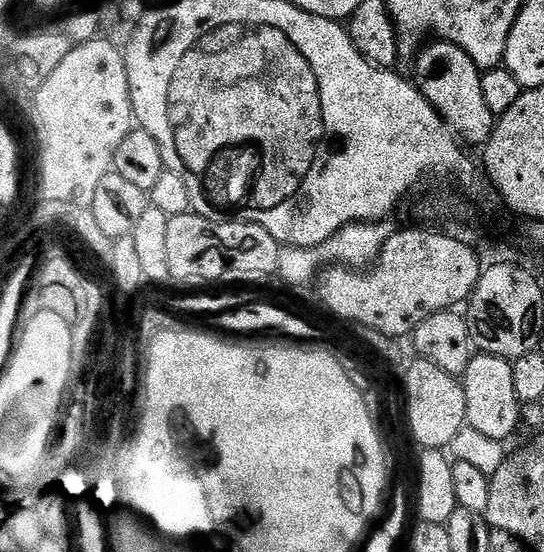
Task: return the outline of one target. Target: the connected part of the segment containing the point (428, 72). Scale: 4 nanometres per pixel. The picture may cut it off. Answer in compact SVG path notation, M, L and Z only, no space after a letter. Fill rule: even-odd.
M437 39L428 42L419 49L415 57L418 85L425 98L436 107L441 117L465 145L483 146L492 137L498 117L486 106L486 97L482 95L482 70L457 44L449 40Z

